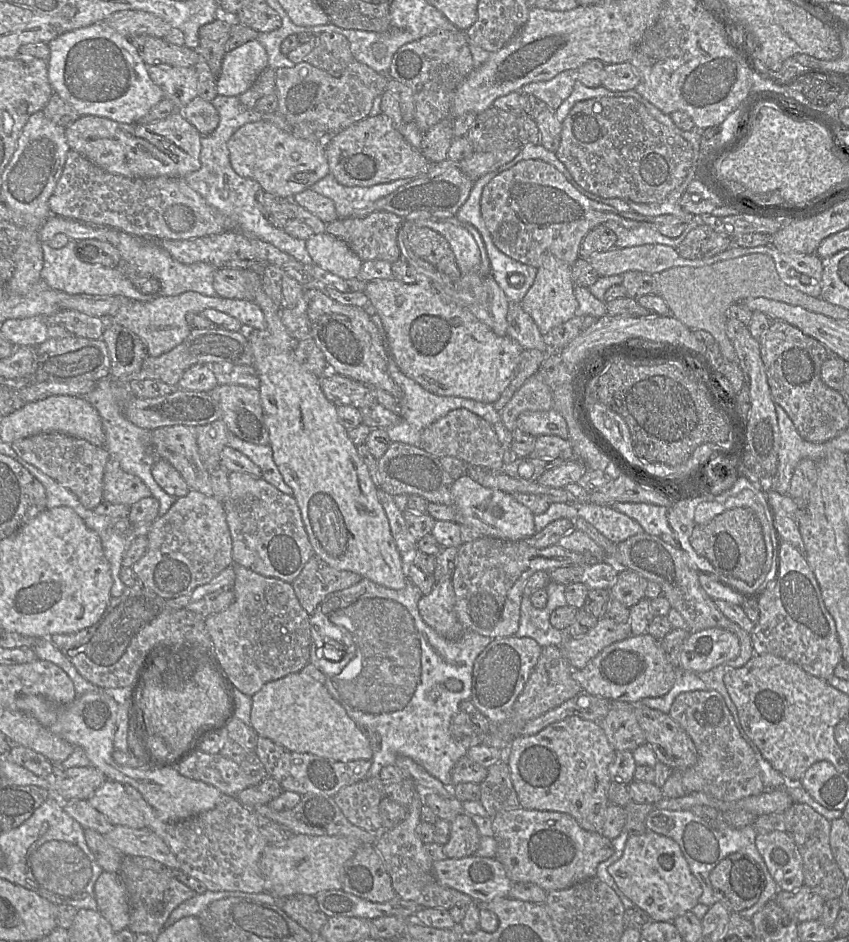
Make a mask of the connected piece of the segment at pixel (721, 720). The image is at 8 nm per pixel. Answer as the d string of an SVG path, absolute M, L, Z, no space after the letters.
M706 690L681 693L675 698L668 715L686 731L698 753L693 767L672 771L687 793L701 792L721 801L733 802L765 791L755 753L740 735L720 693Z

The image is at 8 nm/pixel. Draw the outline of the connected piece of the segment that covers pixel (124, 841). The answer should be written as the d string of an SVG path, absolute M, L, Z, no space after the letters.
M114 826L104 837L123 856L147 857L170 868L181 869L178 859L168 845L149 828L134 829L125 826Z

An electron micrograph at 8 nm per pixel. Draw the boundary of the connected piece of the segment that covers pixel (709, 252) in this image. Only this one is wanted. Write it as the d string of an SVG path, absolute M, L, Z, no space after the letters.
M704 224L692 229L675 249L682 258L695 260L708 259L729 248L737 248L736 243Z

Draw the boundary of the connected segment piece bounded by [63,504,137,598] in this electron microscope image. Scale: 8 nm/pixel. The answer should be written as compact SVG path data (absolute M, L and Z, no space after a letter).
M78 504L77 510L72 505L63 505L72 508L84 521L85 525L93 530L100 538L104 554L111 568L113 585L111 597L120 596L126 586L119 578L122 568L122 559L136 536L136 525L128 517L110 517L96 514Z

